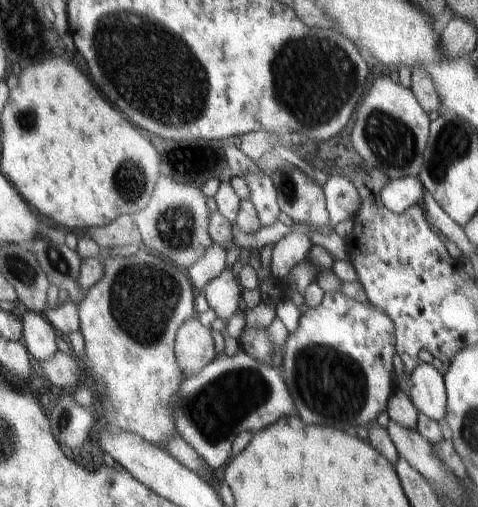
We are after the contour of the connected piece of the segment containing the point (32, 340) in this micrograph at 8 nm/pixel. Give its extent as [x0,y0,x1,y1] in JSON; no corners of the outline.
[20,311,59,362]

